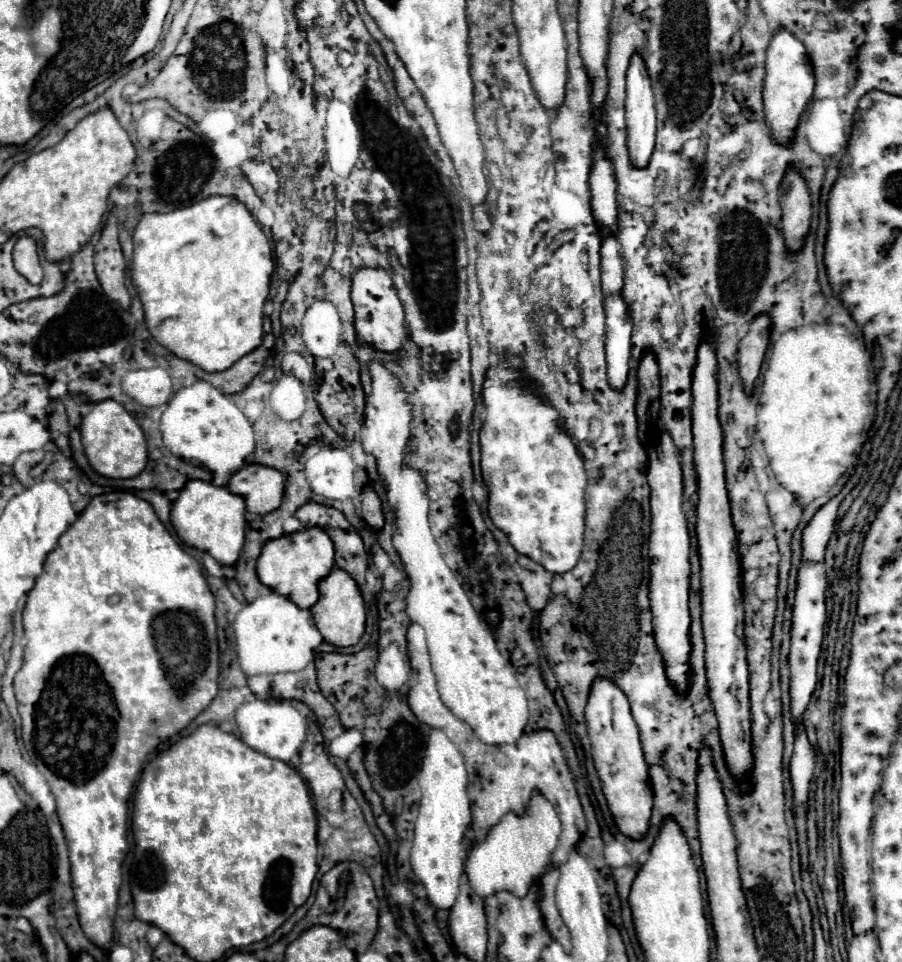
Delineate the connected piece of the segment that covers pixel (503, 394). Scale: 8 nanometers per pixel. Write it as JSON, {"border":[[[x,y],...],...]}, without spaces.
{"border":[[[508,358],[494,364],[484,382],[486,418],[480,432],[480,446],[482,476],[488,486],[490,500],[488,512],[492,522],[508,536],[518,554],[532,558],[552,574],[562,574],[576,566],[584,546],[584,460],[576,452],[574,442],[562,432],[556,420],[558,412],[552,406],[544,406],[542,398],[522,388],[518,384],[520,378],[520,360]]]}

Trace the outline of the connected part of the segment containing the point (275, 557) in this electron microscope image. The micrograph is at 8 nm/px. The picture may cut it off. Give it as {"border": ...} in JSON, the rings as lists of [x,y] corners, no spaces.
{"border":[[[306,528],[294,534],[280,536],[280,540],[268,540],[264,544],[264,552],[256,564],[256,572],[260,582],[272,588],[274,592],[292,600],[298,608],[312,608],[318,600],[318,582],[328,576],[334,566],[334,552],[332,540],[320,532],[320,528]]]}

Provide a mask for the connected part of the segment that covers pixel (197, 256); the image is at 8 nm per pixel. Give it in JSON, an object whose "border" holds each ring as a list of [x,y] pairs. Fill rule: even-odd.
{"border":[[[210,196],[208,200],[202,200],[200,204],[192,204],[186,208],[178,208],[166,214],[144,214],[142,220],[138,222],[136,230],[134,230],[134,256],[132,256],[132,284],[138,290],[140,302],[144,306],[144,316],[146,316],[146,326],[150,330],[150,334],[154,336],[154,340],[164,346],[166,350],[170,350],[172,354],[176,354],[182,360],[192,362],[194,366],[202,368],[204,372],[222,372],[228,370],[234,362],[238,362],[242,356],[250,354],[254,348],[258,348],[262,344],[262,318],[264,318],[264,302],[268,298],[270,292],[270,276],[274,272],[274,262],[272,262],[272,246],[268,242],[268,238],[264,236],[260,224],[252,218],[252,214],[244,208],[244,204],[240,204],[234,196]]]}

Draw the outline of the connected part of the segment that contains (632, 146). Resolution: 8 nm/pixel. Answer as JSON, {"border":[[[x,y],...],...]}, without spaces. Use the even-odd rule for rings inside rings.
{"border":[[[638,54],[632,58],[626,76],[626,128],[628,128],[630,162],[636,168],[646,168],[652,158],[654,142],[656,142],[656,112],[654,112],[654,94],[650,88],[648,70]]]}

